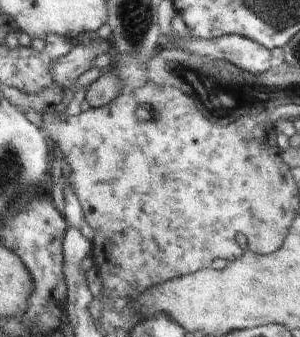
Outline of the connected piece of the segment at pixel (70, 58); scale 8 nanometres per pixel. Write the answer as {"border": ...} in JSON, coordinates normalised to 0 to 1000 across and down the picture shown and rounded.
{"border":[[[320,110],[320,122],[300,139],[273,139],[273,134],[243,134],[230,160],[220,160],[180,208],[180,226],[190,228],[193,255],[223,267],[243,252],[253,234],[307,205],[313,175],[327,163],[370,154],[377,134],[367,116],[337,116]]]}

